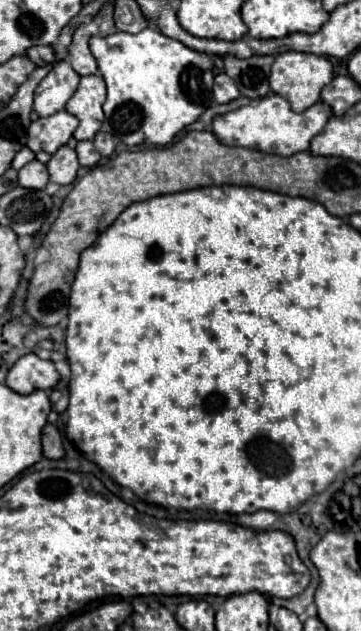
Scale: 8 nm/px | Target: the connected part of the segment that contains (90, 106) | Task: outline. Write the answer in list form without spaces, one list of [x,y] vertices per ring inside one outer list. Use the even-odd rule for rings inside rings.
[[[99,74],[83,76],[77,92],[67,102],[67,112],[71,112],[79,120],[79,128],[75,130],[77,140],[93,140],[103,122],[101,104],[105,102],[105,82]]]

